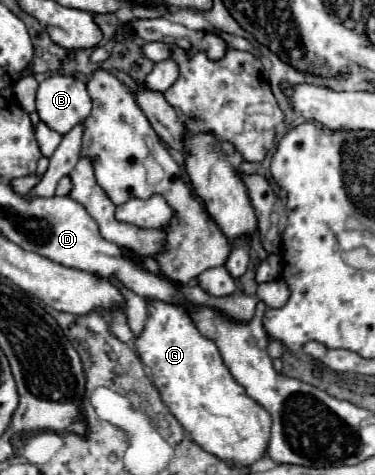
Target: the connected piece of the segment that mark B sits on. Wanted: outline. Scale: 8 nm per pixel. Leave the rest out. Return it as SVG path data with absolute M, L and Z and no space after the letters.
M51 75L37 89L39 119L57 133L69 133L91 113L91 97L85 83L77 77Z

